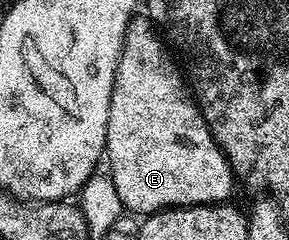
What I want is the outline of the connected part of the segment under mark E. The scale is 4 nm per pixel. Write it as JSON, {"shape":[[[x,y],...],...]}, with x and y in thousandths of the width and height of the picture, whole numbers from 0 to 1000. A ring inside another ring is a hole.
{"shape":[[[471,67],[453,79],[405,267],[391,400],[377,417],[363,675],[384,688],[377,733],[405,783],[405,817],[419,817],[429,879],[457,875],[478,900],[540,892],[550,875],[588,875],[609,858],[772,850],[796,829],[785,821],[799,788],[820,775],[820,746],[799,717],[785,654],[772,646],[772,621],[744,596],[689,458],[689,429],[640,354],[623,263],[599,225],[592,246],[588,221],[581,179],[543,138],[519,71]]]}

